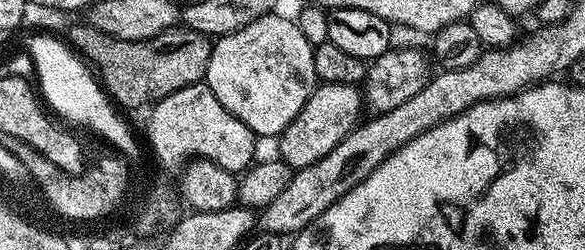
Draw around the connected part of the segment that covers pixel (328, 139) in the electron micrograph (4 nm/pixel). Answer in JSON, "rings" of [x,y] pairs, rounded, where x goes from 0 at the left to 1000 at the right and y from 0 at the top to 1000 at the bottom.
{"rings":[[[545,332],[526,408],[513,424],[513,456],[506,456],[506,472],[499,472],[480,544],[474,548],[474,620],[501,680],[533,664],[533,648],[547,648],[547,632],[566,608],[614,492],[621,460],[619,432],[622,384],[607,340]]]}

